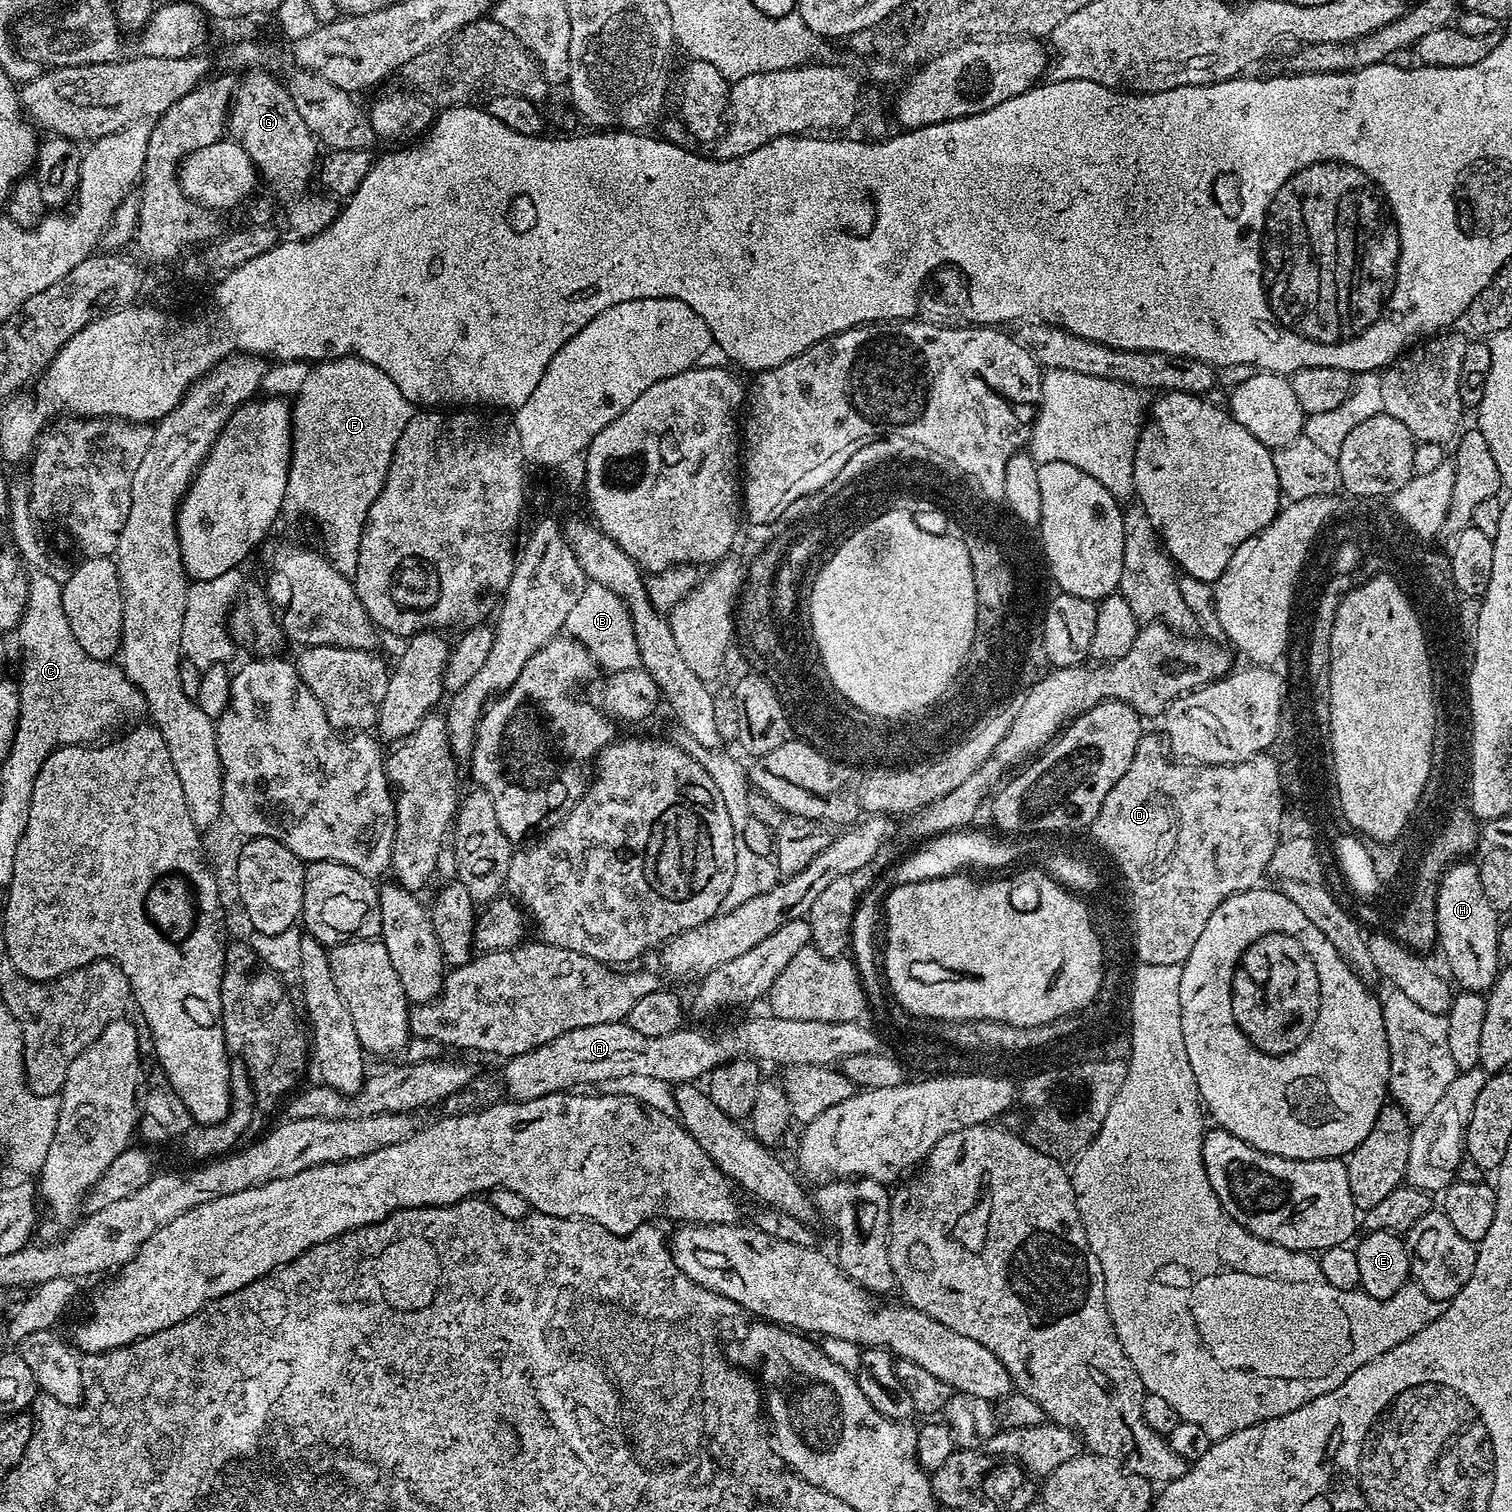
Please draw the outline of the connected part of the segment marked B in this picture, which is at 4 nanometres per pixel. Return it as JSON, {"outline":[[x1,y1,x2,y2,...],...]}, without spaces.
{"outline":[[585,583,582,598,578,598,574,610,570,610,566,618,564,632,588,651,601,669,608,668,609,673,641,667,631,616,624,601,606,586]]}

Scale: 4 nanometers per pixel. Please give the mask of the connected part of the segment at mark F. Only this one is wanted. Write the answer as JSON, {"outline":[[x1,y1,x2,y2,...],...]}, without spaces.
{"outline":[[351,355,309,367,308,377,295,395,291,410,292,457,284,495,287,511,301,512,320,524,328,539,328,560,342,575,355,577,357,550,368,511,386,482,394,446,398,446,398,438,414,414,414,405,394,382,390,382,390,378,386,378,386,374,382,374,382,370,378,370,378,366]]}

